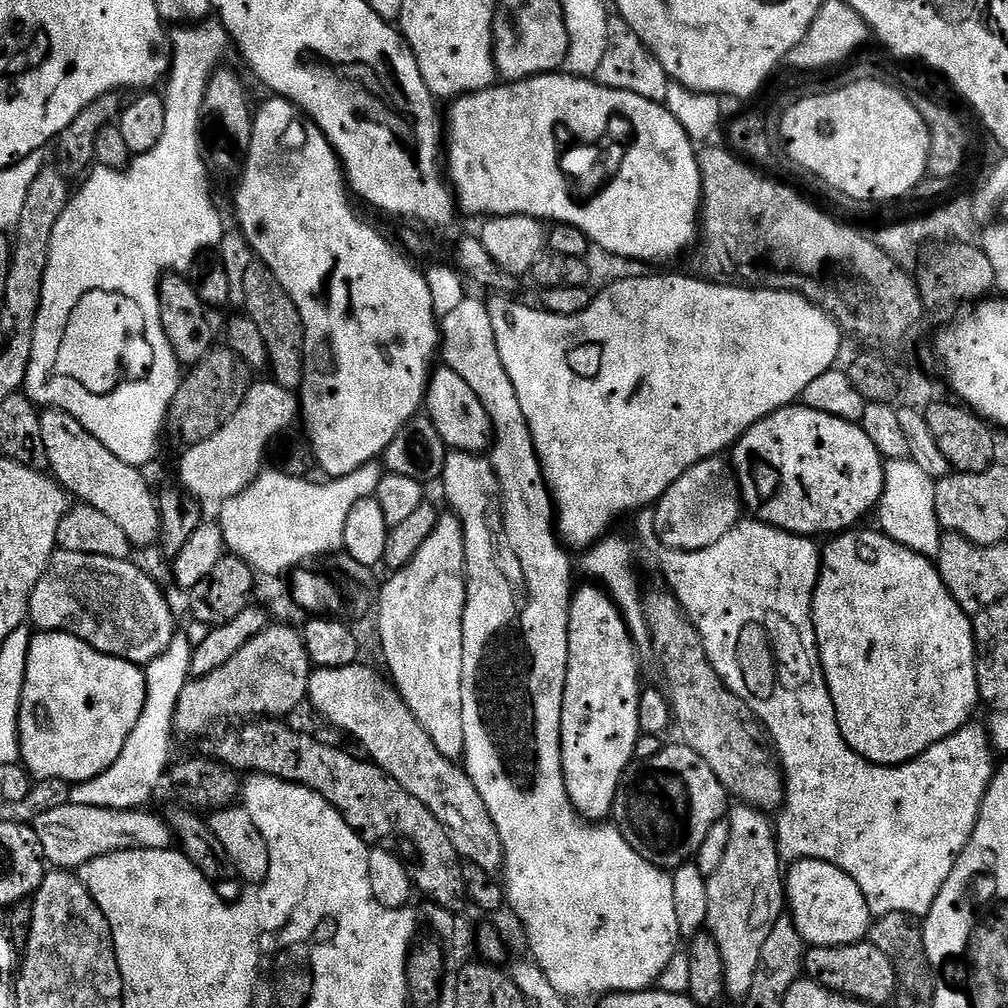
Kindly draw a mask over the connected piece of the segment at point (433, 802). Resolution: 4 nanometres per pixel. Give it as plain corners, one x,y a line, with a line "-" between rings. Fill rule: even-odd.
364,662
341,668
316,668
310,678
307,703
313,704
330,723
356,736
357,742
369,752
367,755
372,763
381,768
394,782
398,782
403,790
418,798
418,802
428,807
430,813
434,814
438,822
448,831
450,841
465,861
482,866
482,870
487,872
499,873
504,862
504,847
497,817
490,814
485,793
469,778
468,773
457,761
446,758
438,750
438,746
430,742
430,734
422,730
410,706
406,706
406,702
395,687
383,675
381,676
374,669
367,668

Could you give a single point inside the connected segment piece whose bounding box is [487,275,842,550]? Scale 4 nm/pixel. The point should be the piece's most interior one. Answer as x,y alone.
659,373

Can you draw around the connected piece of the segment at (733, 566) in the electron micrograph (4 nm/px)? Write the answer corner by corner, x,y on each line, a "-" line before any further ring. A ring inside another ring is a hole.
641,511
635,520
636,536
640,539
641,558
646,563
653,564
664,575
665,581
663,580
663,583
676,595
678,602
684,608
684,613
691,618
692,625
702,638
702,646
706,650
714,670
722,678
725,686
734,694
738,694
738,698
742,698
742,702
746,702
750,706
752,715
764,725
767,735
774,741
776,755
780,757
780,767
784,769
787,799
789,801
797,800
800,804
808,804
812,800
812,820
775,821
776,846
780,849
781,857
788,859
789,856
789,861
792,862
821,860
838,866
843,872
850,874
850,878
854,878
854,882
858,882
858,890
862,890
873,917
879,918
891,912
910,914
917,918
927,916
928,911
934,906
934,898
938,898
946,878
950,878
962,850
966,850
966,846
974,834
974,826
978,822
978,814
984,801
984,795
992,781
992,774
998,767
998,760
995,760
997,757
994,755
988,728
983,723
969,722
954,734
950,734
950,738
930,746
921,756
905,764
895,766
871,764
870,761
862,759
848,745
846,738
842,738
842,730
838,726
834,702
830,698
828,683
820,665
820,651
816,645
816,631
812,621
812,595
820,577
821,545
815,539
795,536
793,532
784,532
781,528
771,528
761,520
744,518
733,526
730,534
726,534
720,541
714,542
714,546
706,546
706,550
698,550
697,552
679,552
676,548
665,548
661,544
656,536
656,526
651,511

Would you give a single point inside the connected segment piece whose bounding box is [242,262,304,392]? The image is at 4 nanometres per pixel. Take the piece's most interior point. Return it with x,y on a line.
271,309

